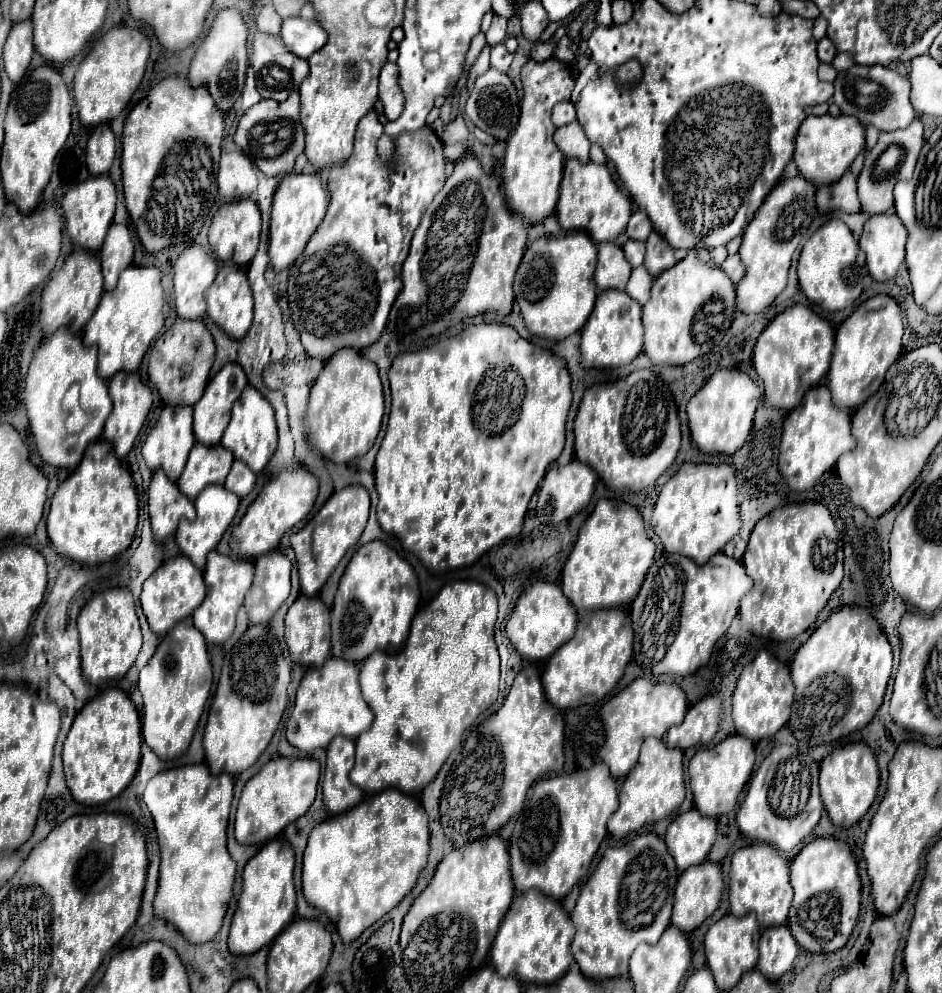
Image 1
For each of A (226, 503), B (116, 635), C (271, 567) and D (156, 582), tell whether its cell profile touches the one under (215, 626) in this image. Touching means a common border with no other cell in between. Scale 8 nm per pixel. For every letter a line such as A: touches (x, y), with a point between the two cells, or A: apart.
A: touches (207, 557)
B: apart
C: touches (253, 570)
D: touches (205, 589)

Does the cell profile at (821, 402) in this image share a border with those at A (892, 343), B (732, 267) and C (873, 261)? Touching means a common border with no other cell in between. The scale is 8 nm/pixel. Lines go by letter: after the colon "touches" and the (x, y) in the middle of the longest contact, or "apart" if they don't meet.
A: touches (832, 400)
B: apart
C: apart

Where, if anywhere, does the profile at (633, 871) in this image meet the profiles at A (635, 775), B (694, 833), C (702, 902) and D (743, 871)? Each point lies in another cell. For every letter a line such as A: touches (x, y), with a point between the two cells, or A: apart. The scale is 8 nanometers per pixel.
A: touches (635, 833)
B: touches (670, 853)
C: touches (672, 898)
D: apart

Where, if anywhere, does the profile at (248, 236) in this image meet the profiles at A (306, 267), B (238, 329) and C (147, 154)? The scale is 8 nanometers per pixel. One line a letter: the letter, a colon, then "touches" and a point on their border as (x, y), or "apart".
A: apart
B: touches (234, 264)
C: touches (214, 214)

